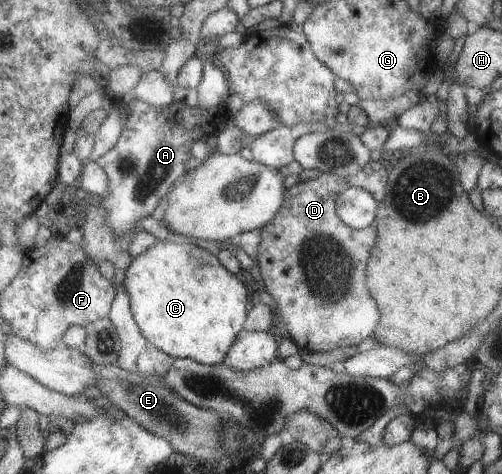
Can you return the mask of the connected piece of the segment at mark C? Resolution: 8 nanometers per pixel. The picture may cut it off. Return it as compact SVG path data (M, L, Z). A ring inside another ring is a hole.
M159 238L151 249L133 258L123 284L142 334L172 359L189 358L211 366L223 364L239 333L245 329L249 313L247 287L219 261L217 253L211 254L194 243L176 243Z

